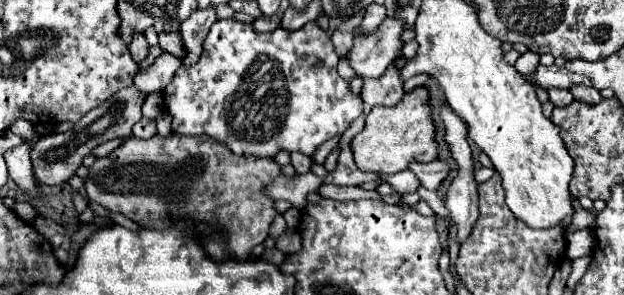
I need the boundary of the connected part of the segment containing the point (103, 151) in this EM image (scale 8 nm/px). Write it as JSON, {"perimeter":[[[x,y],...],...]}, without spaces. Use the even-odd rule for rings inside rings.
{"perimeter":[[[115,139],[115,141],[105,141],[101,145],[97,145],[97,149],[93,149],[95,157],[107,157],[113,149],[117,149],[123,143],[123,139]]]}

